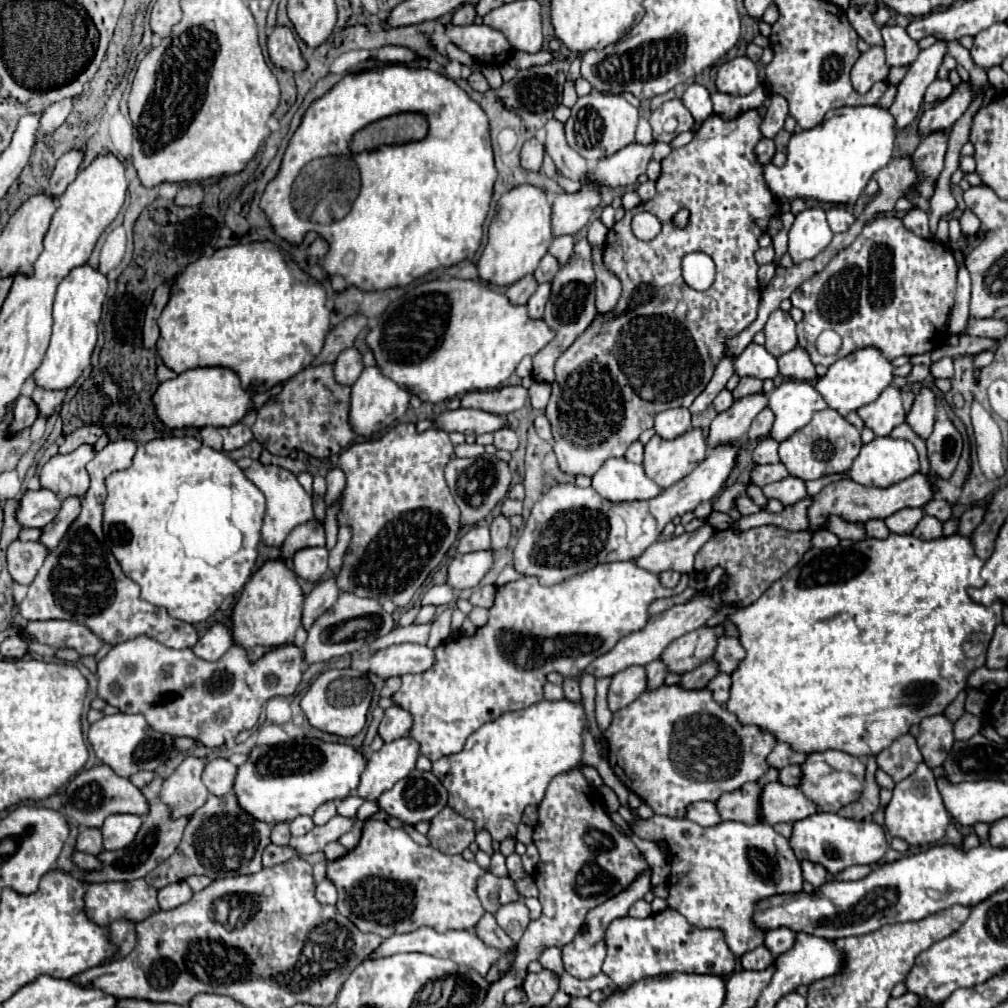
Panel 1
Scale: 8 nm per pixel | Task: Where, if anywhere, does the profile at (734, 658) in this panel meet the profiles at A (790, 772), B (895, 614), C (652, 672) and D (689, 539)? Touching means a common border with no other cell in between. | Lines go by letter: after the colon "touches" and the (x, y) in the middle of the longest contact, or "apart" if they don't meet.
A: apart
B: touches (743, 657)
C: apart
D: apart

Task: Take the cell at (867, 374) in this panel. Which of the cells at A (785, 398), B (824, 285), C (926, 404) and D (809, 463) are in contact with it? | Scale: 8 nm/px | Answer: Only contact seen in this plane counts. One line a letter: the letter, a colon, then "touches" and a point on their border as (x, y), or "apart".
A: touches (821, 395)
B: touches (863, 348)
C: apart
D: touches (836, 411)

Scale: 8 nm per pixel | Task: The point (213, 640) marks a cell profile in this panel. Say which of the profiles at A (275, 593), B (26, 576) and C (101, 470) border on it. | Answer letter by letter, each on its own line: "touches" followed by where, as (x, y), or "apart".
A: touches (231, 636)
B: apart
C: touches (197, 640)

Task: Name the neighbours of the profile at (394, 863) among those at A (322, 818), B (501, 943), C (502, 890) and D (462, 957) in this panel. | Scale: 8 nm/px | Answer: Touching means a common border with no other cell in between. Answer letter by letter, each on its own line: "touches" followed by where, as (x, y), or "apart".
A: apart
B: touches (478, 920)
C: touches (477, 893)
D: touches (431, 928)

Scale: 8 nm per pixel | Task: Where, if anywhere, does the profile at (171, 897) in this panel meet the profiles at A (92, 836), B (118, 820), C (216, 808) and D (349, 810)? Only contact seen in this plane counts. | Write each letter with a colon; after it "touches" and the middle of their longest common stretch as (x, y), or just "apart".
A: apart
B: apart
C: touches (171, 883)
D: apart

